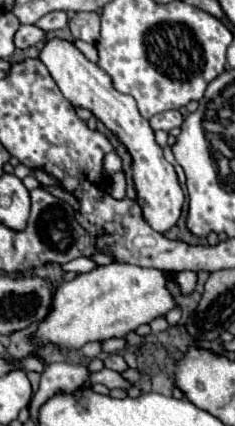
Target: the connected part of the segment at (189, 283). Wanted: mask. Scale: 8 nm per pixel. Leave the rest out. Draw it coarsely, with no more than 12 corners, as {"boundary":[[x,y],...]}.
{"boundary":[[179,271],[177,283],[187,295],[195,289],[197,275]]}

